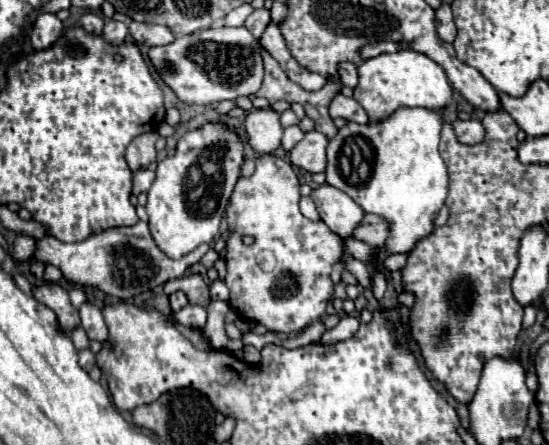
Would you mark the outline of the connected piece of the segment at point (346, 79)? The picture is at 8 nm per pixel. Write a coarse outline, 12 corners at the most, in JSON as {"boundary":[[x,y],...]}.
{"boundary":[[340,64],[340,80],[344,86],[358,86],[356,66]]}

